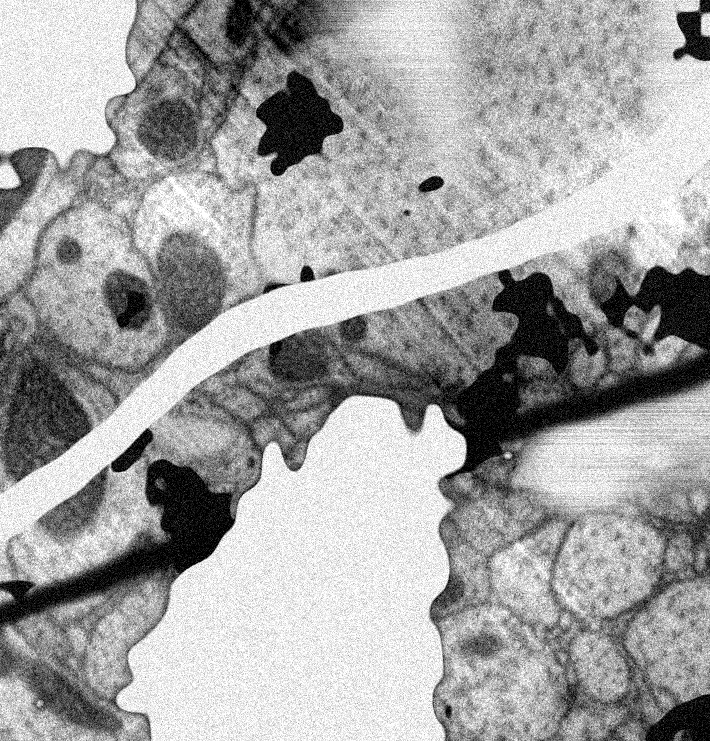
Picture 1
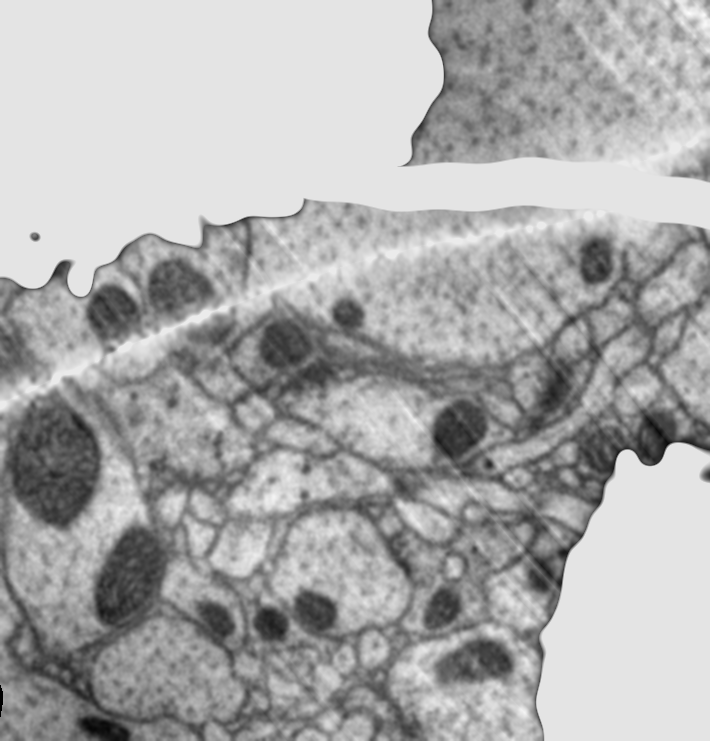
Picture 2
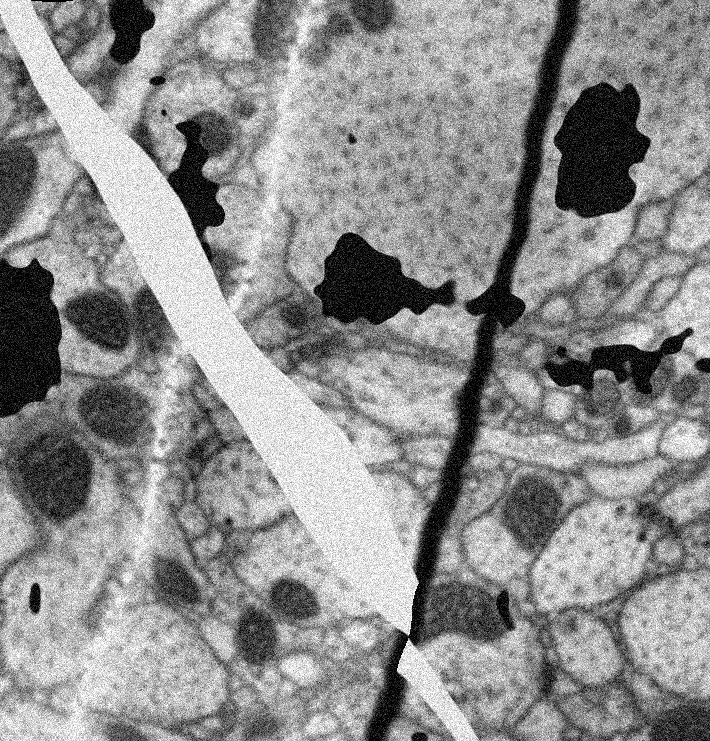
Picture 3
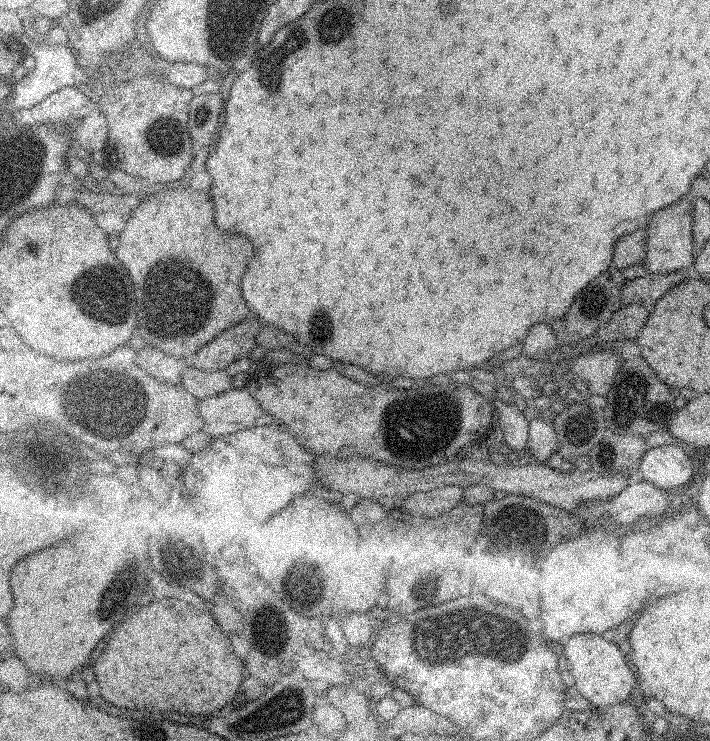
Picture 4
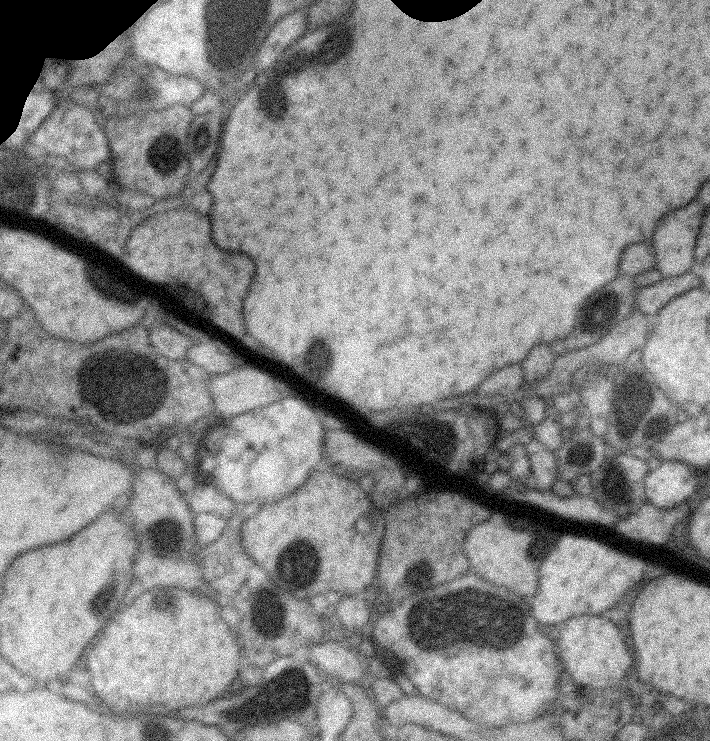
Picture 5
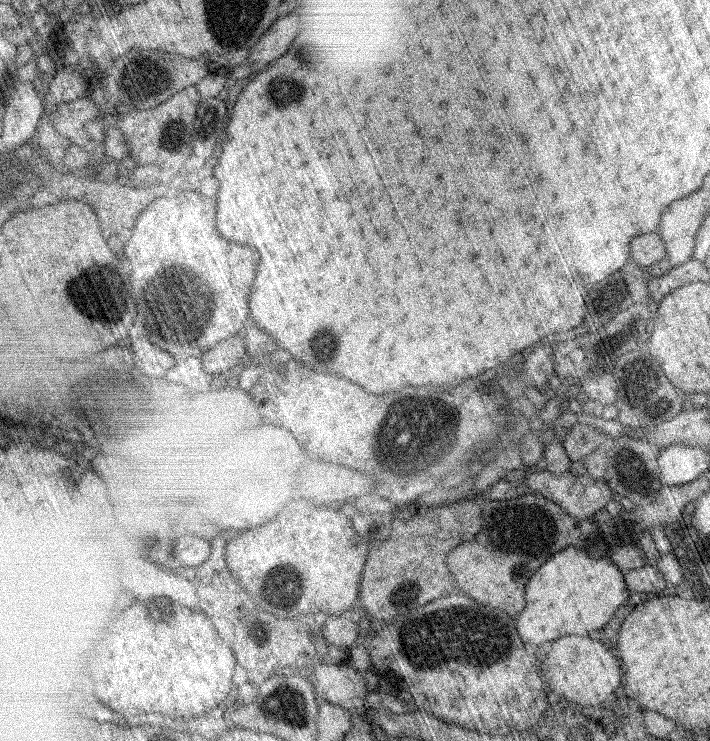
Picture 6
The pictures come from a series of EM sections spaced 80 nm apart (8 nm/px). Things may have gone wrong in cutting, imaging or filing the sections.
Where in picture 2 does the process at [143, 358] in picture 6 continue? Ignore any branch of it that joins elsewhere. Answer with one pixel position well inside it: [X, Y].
[225, 384]

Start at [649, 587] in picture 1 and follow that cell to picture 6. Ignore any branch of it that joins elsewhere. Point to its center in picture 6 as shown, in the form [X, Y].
[573, 595]

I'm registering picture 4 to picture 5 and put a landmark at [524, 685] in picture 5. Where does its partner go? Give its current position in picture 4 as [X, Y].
[527, 699]

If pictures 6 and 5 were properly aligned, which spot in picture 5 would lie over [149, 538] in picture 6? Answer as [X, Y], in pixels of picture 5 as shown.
[156, 524]

